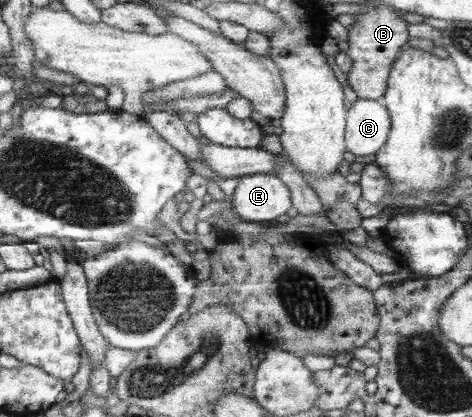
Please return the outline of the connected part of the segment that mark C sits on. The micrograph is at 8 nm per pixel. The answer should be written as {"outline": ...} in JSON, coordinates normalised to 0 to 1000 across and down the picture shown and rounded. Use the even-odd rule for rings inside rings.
{"outline":[[[792,240],[748,247],[735,285],[735,353],[752,374],[797,369],[824,341],[828,276],[822,259]]]}

